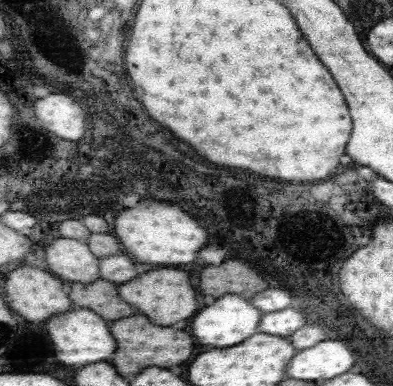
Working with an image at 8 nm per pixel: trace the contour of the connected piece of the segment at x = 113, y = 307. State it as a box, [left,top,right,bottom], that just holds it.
[69,279,138,320]

